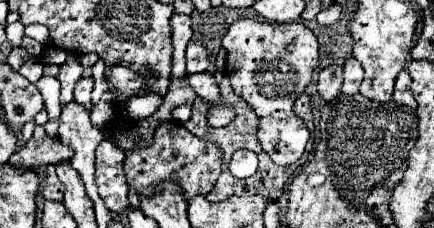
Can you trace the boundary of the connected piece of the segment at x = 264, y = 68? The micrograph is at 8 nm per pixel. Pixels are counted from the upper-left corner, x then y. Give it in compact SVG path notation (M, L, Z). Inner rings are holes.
M243 18L237 20L233 26L229 26L229 32L223 38L223 48L227 50L225 72L231 80L235 94L239 94L261 120L257 126L257 140L261 148L279 166L297 162L303 156L305 144L309 140L309 130L305 122L299 116L295 116L293 104L309 84L313 70L319 66L319 48L317 48L315 34L305 24L263 24L251 18Z

